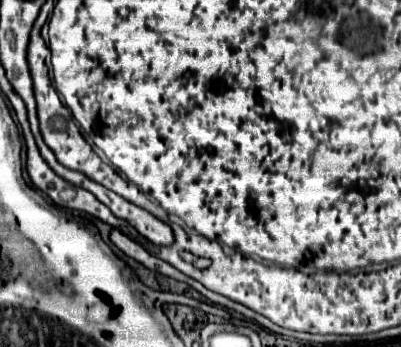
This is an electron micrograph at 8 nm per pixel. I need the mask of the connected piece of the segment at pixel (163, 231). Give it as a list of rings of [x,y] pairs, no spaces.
[[[32,122],[32,134],[34,134],[34,138],[36,138],[36,144],[38,144],[38,148],[40,148],[40,154],[42,154],[42,158],[48,162],[48,166],[52,166],[52,170],[56,172],[56,174],[60,174],[60,178],[64,178],[66,182],[72,182],[74,186],[80,186],[80,188],[84,188],[84,190],[88,190],[88,192],[92,192],[102,204],[106,204],[110,210],[112,210],[112,214],[116,216],[116,218],[122,218],[122,220],[126,220],[128,224],[132,224],[148,242],[152,242],[152,244],[156,244],[156,246],[170,246],[172,242],[174,242],[174,232],[172,232],[172,228],[168,226],[168,224],[164,224],[162,220],[158,220],[158,218],[154,218],[150,212],[146,212],[146,210],[142,210],[142,208],[138,208],[138,206],[134,206],[134,204],[130,204],[130,202],[126,202],[124,198],[120,198],[118,194],[114,194],[112,190],[108,190],[108,188],[104,188],[102,184],[98,184],[98,182],[94,182],[94,180],[90,180],[90,178],[86,178],[84,174],[80,174],[80,172],[72,172],[72,170],[68,170],[68,168],[64,168],[56,158],[54,158],[54,154],[52,154],[52,150],[42,142],[42,136],[40,136],[40,132],[38,132],[38,128],[36,128],[36,122]]]

